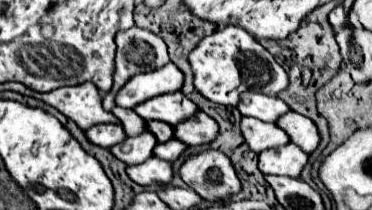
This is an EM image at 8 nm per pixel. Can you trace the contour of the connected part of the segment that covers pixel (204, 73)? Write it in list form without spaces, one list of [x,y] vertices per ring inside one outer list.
[[[227,25],[201,39],[201,43],[189,53],[189,63],[195,73],[195,87],[201,95],[213,103],[231,105],[239,103],[243,91],[257,91],[263,95],[279,95],[289,87],[289,77],[285,69],[273,59],[273,55],[257,43],[245,29]]]

